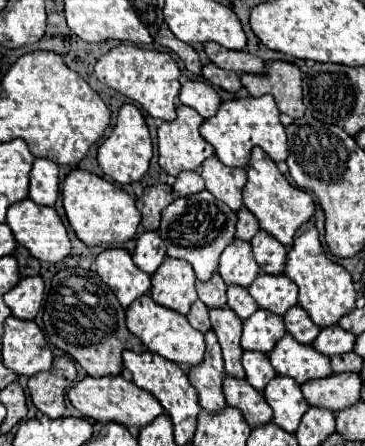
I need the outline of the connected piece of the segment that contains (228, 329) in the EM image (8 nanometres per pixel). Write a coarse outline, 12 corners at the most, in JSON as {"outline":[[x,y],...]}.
{"outline":[[212,307],[212,329],[222,345],[226,375],[244,377],[242,319]]}

